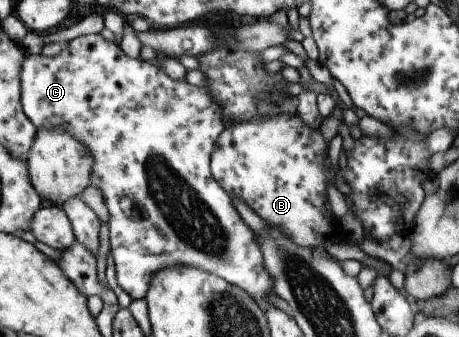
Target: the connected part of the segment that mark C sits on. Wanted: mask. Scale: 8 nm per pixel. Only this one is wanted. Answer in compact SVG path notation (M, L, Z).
M100 32L81 35L72 39L58 56L49 57L44 56L42 53L28 56L22 64L22 104L25 113L37 125L38 130L64 128L90 150L92 158L94 158L94 172L92 172L90 186L98 188L104 196L109 211L107 226L109 228L110 249L115 264L116 279L119 286L129 295L131 300L145 300L148 292L150 292L150 284L152 284L152 280L158 272L162 272L170 266L194 266L194 268L200 268L204 272L216 274L216 276L228 280L230 284L246 290L256 302L260 300L264 311L276 308L267 300L267 295L270 293L276 295L276 290L274 290L274 280L272 280L270 272L266 270L264 252L258 244L258 233L246 224L242 215L238 212L238 208L234 206L229 192L222 188L212 172L212 152L218 144L218 138L222 136L222 132L227 127L224 126L222 108L212 98L210 90L207 90L206 87L194 86L186 80L172 80L162 68L156 68L156 66L150 65L150 62L128 56L122 50L121 45L116 45L114 41L104 38Z

